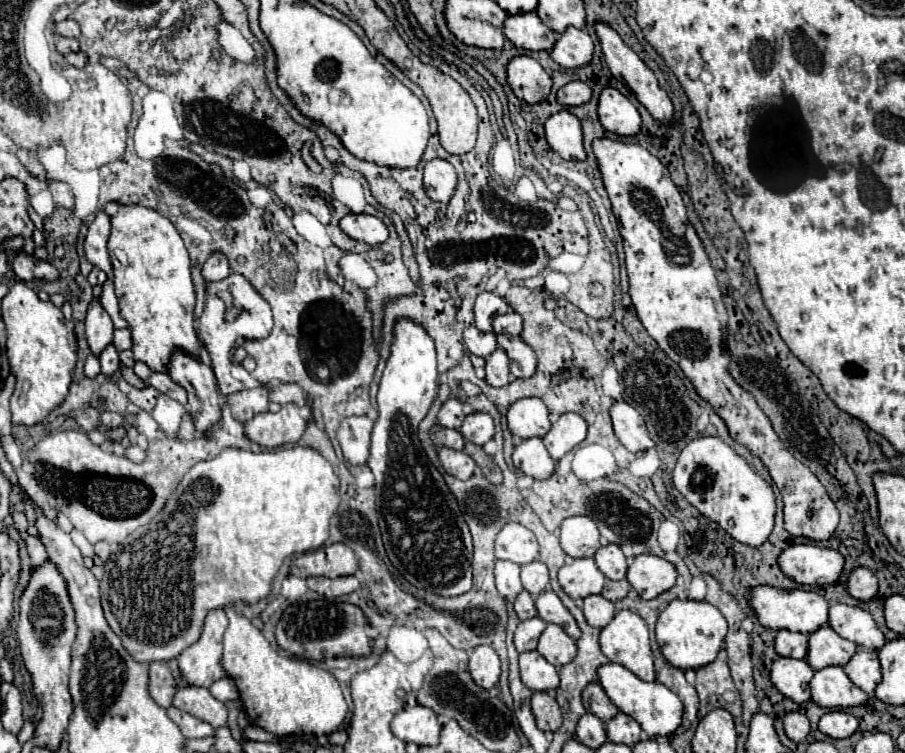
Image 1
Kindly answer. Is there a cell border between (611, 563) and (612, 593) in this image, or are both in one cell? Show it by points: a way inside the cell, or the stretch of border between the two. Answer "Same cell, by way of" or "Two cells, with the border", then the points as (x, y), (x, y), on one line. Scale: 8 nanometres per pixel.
Two cells, with the border (607, 579), (615, 581), (626, 579)

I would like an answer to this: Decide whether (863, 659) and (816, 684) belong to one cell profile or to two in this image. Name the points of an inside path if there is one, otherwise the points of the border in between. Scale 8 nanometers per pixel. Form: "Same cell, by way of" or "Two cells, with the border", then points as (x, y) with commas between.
Two cells, with the border (844, 667), (844, 672), (854, 683), (854, 686), (857, 686), (871, 697)

